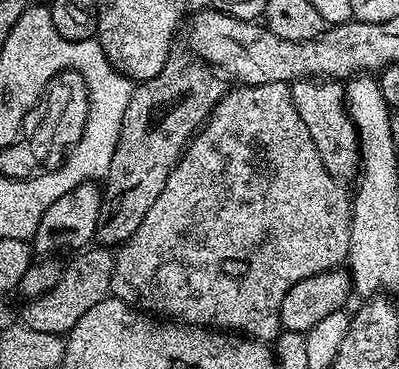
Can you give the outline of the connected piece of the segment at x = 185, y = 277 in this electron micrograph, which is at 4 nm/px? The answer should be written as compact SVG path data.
M266 82L232 87L229 87L223 98L216 103L203 128L189 140L188 147L180 155L180 161L174 166L170 178L166 178L166 186L162 186L158 202L154 202L146 218L142 218L142 226L134 230L127 242L119 245L115 253L111 295L126 302L131 308L155 314L160 318L171 318L176 322L207 326L213 330L227 330L229 333L243 334L254 340L272 342L282 331L280 307L282 298L286 298L286 290L290 290L294 282L302 282L302 278L339 269L347 261L352 201L349 189L344 189L347 187L332 176L330 170L326 170L318 154L318 146L314 146L314 138L310 138L310 130L306 130L306 122L302 122L298 110L294 110L292 89L288 84Z

